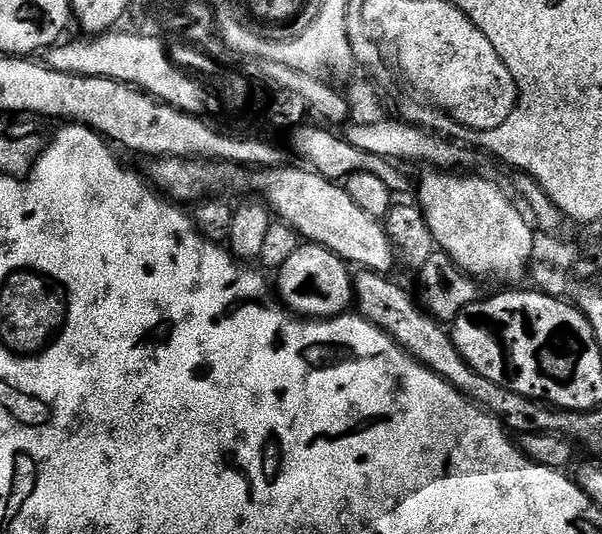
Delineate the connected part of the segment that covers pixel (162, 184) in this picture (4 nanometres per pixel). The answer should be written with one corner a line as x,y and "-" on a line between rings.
159,158
153,165
150,174
148,173
149,181
175,203
198,204
209,199
213,195
210,193
220,189
225,182
234,190
246,190
251,186
252,189
258,190
257,197
277,217
279,214
282,217
279,219
285,225
291,226
298,233
299,239
328,248
346,263
363,270
372,270
375,274
389,275
389,270
396,266
396,251
388,240
385,225
368,212
364,212
364,208
359,208
356,200
348,196
345,185
329,182
327,178
309,168
264,170
251,173
249,178
246,175
249,173
242,168
227,169
222,164
184,158

